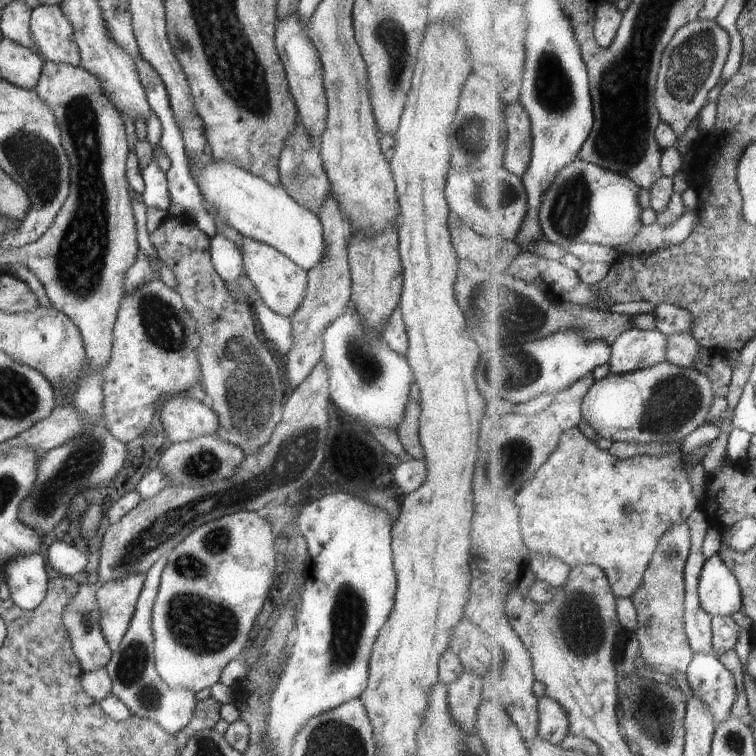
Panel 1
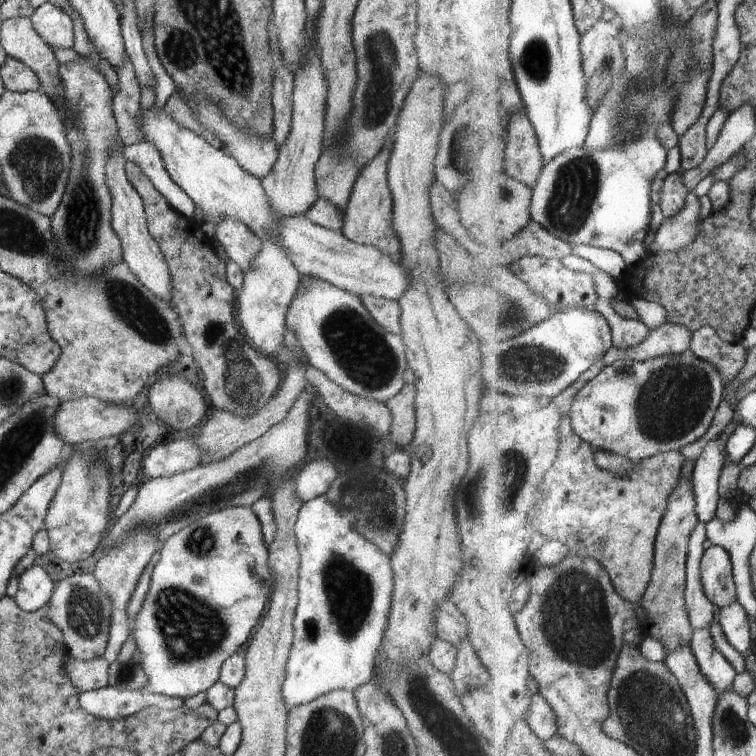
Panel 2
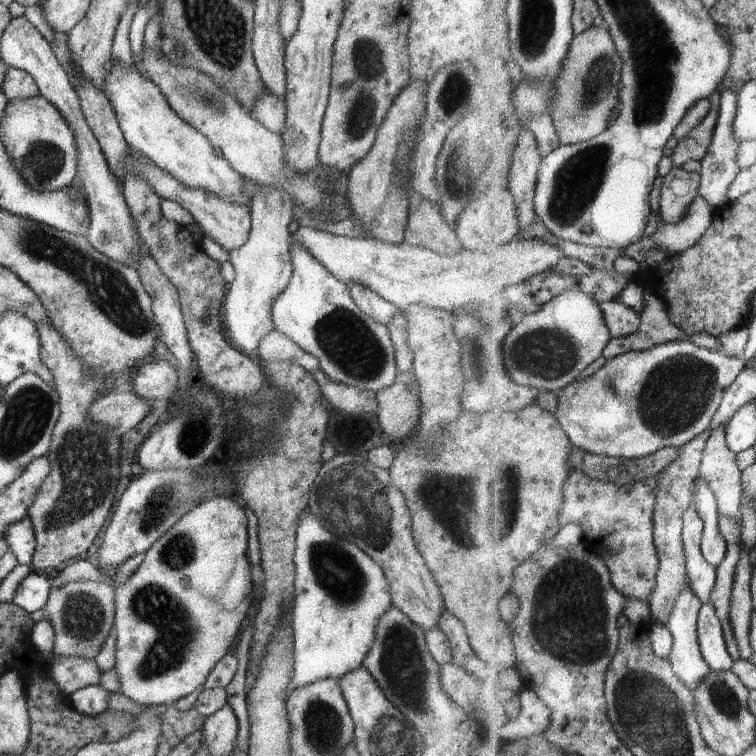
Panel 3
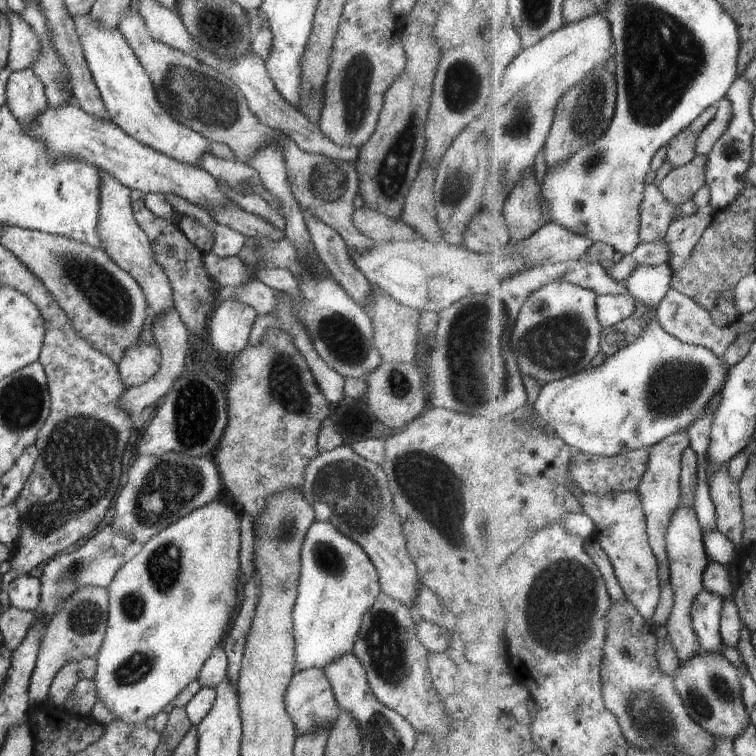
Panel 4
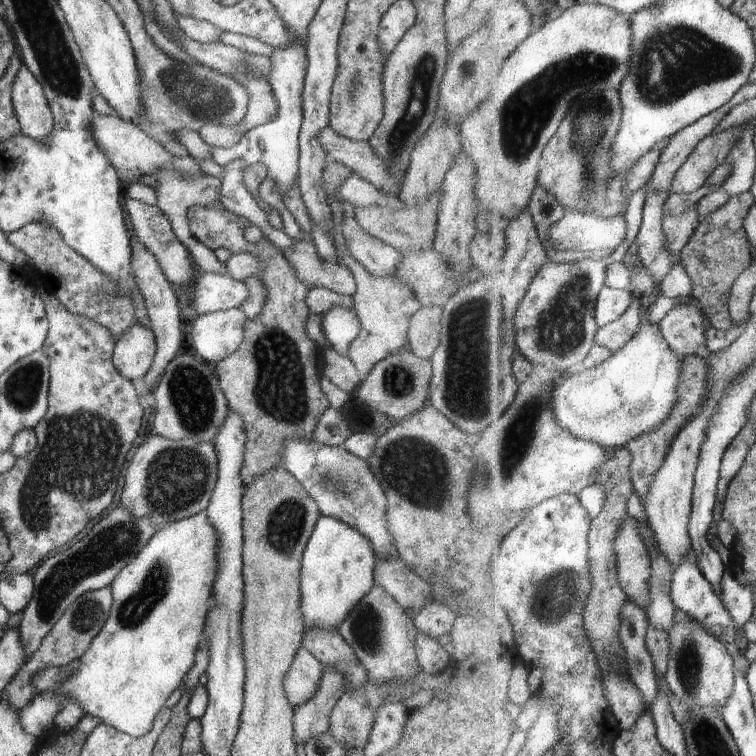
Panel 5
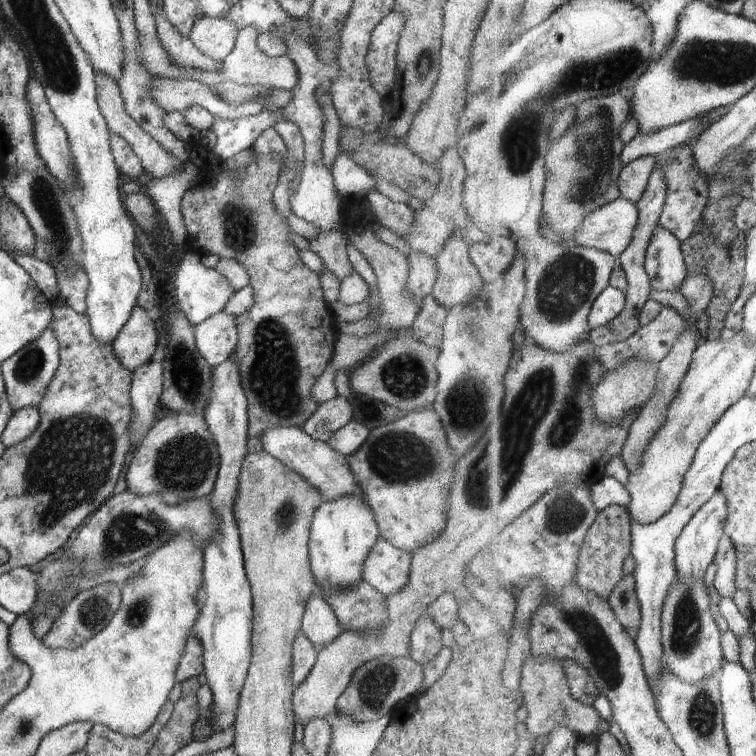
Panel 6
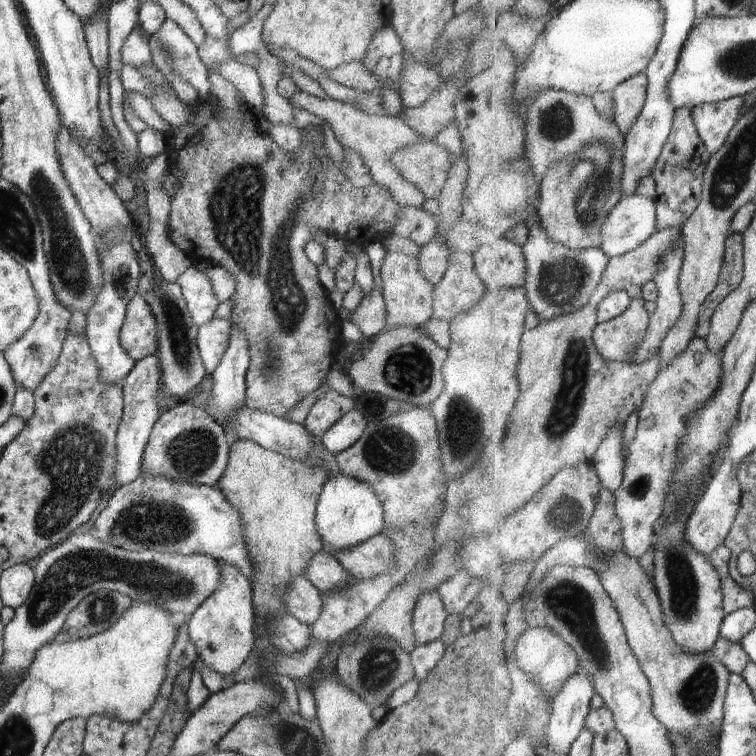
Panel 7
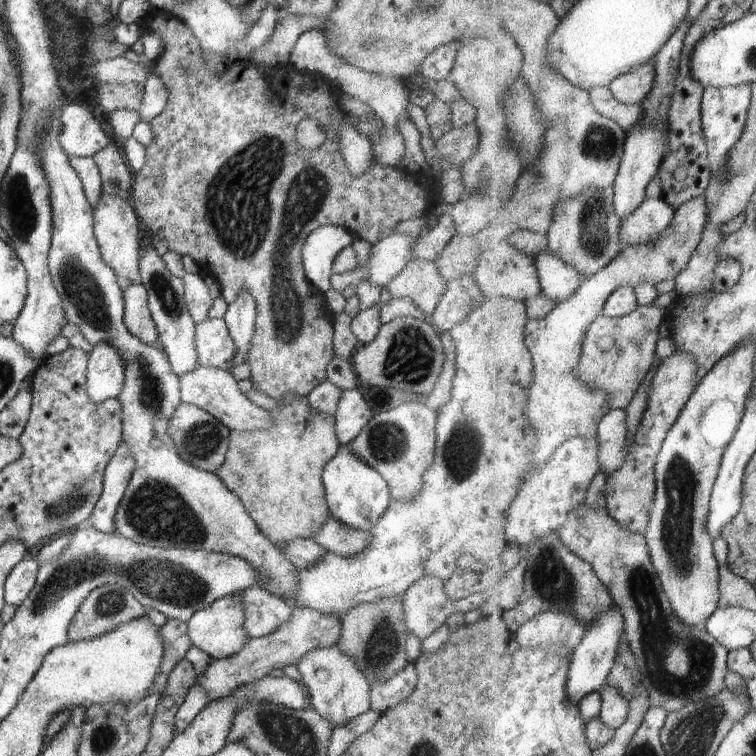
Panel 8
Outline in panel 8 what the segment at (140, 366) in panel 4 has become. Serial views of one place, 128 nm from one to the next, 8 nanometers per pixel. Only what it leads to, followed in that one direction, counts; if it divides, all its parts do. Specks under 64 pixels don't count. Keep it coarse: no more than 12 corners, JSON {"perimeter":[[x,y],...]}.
{"perimeter":[[143,285],[123,290],[123,321],[145,345],[157,344],[158,331]]}

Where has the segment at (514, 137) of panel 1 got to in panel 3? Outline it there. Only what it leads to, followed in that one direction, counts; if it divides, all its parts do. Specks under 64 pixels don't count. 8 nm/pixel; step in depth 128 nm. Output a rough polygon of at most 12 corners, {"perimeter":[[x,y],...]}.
{"perimeter":[[524,129],[504,183],[519,202],[522,230],[539,218],[535,198],[544,159]]}

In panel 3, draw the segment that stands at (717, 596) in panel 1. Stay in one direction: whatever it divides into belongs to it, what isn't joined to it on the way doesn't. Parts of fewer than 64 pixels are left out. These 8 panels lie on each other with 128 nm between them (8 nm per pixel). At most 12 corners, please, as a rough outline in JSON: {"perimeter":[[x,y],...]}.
{"perimeter":[[707,478],[695,494],[705,522],[703,553],[719,567],[729,544],[721,533],[719,500]]}

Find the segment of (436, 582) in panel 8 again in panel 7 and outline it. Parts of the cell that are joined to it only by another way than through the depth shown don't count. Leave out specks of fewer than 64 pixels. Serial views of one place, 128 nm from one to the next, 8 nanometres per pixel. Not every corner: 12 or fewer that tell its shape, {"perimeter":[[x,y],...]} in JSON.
{"perimeter":[[436,589],[416,601],[416,644],[440,640],[447,612]]}

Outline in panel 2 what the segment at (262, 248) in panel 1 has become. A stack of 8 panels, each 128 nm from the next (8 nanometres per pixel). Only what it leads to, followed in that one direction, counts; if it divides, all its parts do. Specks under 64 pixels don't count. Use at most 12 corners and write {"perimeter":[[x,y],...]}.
{"perimeter":[[236,219],[217,225],[216,237],[245,273],[261,240]]}

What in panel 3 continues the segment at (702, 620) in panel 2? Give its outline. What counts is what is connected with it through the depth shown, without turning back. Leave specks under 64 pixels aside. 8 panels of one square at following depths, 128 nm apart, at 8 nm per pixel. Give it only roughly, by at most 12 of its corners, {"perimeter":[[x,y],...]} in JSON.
{"perimeter":[[695,500],[683,537],[689,582],[704,605],[711,602],[719,567],[703,553],[705,522]]}

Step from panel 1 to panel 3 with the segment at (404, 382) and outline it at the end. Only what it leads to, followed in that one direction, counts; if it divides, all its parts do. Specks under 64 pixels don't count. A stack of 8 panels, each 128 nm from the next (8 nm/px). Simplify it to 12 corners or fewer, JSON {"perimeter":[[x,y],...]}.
{"perimeter":[[305,248],[275,329],[334,383],[397,379],[388,327]]}

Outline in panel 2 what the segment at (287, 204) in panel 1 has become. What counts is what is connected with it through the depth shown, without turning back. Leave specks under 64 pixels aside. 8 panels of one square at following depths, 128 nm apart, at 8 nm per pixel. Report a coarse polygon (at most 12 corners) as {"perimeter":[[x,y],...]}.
{"perimeter":[[154,106],[140,116],[203,212],[284,249],[302,278],[397,301],[409,273],[305,213],[277,221],[259,178]]}

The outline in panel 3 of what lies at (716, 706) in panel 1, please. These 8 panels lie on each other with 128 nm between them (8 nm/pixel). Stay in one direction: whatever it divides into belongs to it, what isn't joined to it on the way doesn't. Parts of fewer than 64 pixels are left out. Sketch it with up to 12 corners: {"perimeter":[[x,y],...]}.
{"perimeter":[[716,605],[698,614],[702,656],[717,673],[735,663],[726,645]]}

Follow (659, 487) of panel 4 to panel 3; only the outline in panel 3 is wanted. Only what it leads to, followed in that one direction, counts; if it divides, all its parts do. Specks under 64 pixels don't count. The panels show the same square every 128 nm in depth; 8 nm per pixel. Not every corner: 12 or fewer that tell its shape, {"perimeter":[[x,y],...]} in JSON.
{"perimeter":[[707,436],[660,474],[655,541],[661,567],[648,598],[669,626],[689,587],[685,516],[695,502]]}

